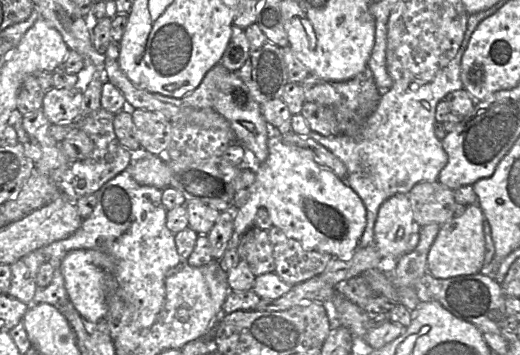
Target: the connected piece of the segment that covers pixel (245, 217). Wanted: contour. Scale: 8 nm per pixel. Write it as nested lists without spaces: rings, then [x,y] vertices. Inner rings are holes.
[[[268,124],[268,157],[255,171],[255,182],[247,202],[241,207],[232,208],[236,234],[241,236],[255,226],[257,211],[263,207],[268,211],[274,227],[282,230],[287,237],[299,241],[307,249],[328,253],[333,258],[350,257],[359,247],[366,226],[366,208],[363,201],[346,180],[340,179],[332,171],[318,165],[313,158],[305,154],[304,150],[285,144],[280,135],[277,128]]]

